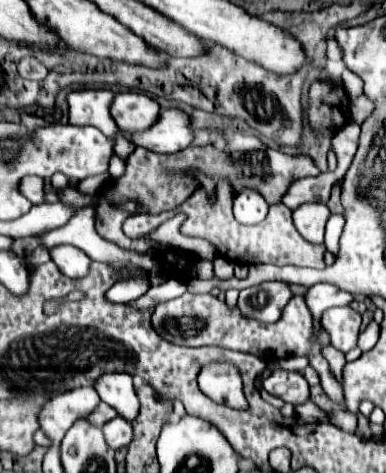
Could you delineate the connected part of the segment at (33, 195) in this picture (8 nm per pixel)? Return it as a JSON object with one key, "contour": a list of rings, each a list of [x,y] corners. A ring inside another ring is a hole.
{"contour":[[[24,176],[18,190],[24,194],[32,204],[42,204],[44,202],[44,180],[40,176]]]}

